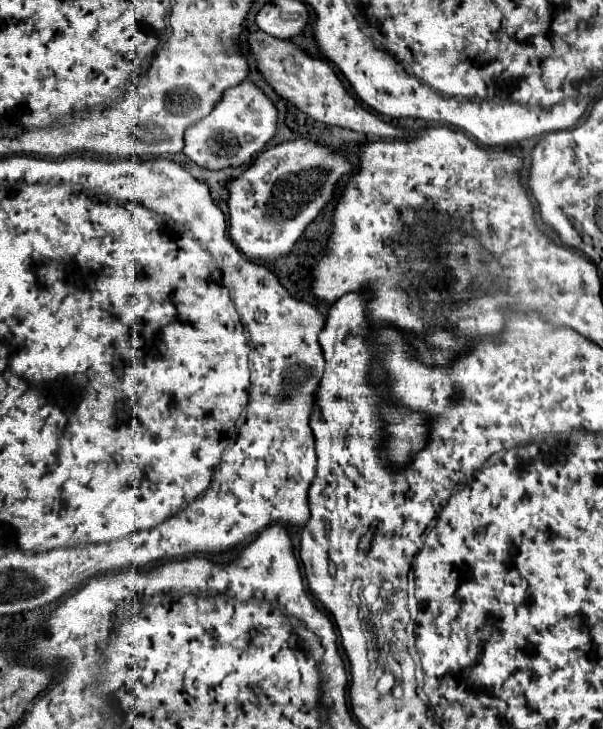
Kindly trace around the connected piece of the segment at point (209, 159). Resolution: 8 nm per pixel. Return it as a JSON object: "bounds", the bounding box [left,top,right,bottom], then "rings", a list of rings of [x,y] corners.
{"bounds":[183,80,277,170],"rings":[[[245,80],[239,86],[225,90],[211,114],[195,122],[189,130],[185,130],[183,154],[191,158],[195,164],[209,170],[241,166],[265,148],[265,144],[273,138],[275,130],[277,108],[267,96],[263,96],[263,92],[253,82]]]}

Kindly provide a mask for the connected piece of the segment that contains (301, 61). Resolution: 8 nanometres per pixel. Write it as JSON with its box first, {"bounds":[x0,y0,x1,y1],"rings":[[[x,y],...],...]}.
{"bounds":[247,30,407,140],"rings":[[[261,30],[249,34],[247,46],[249,46],[251,56],[257,62],[259,74],[273,88],[273,92],[277,96],[285,98],[287,102],[291,102],[305,116],[309,116],[317,122],[323,122],[327,126],[339,126],[339,128],[355,130],[355,132],[361,132],[367,136],[379,136],[379,138],[391,138],[391,140],[407,136],[403,130],[391,126],[387,120],[365,110],[353,96],[349,96],[327,60],[311,58],[301,48],[297,48],[293,42],[273,38]]]}

